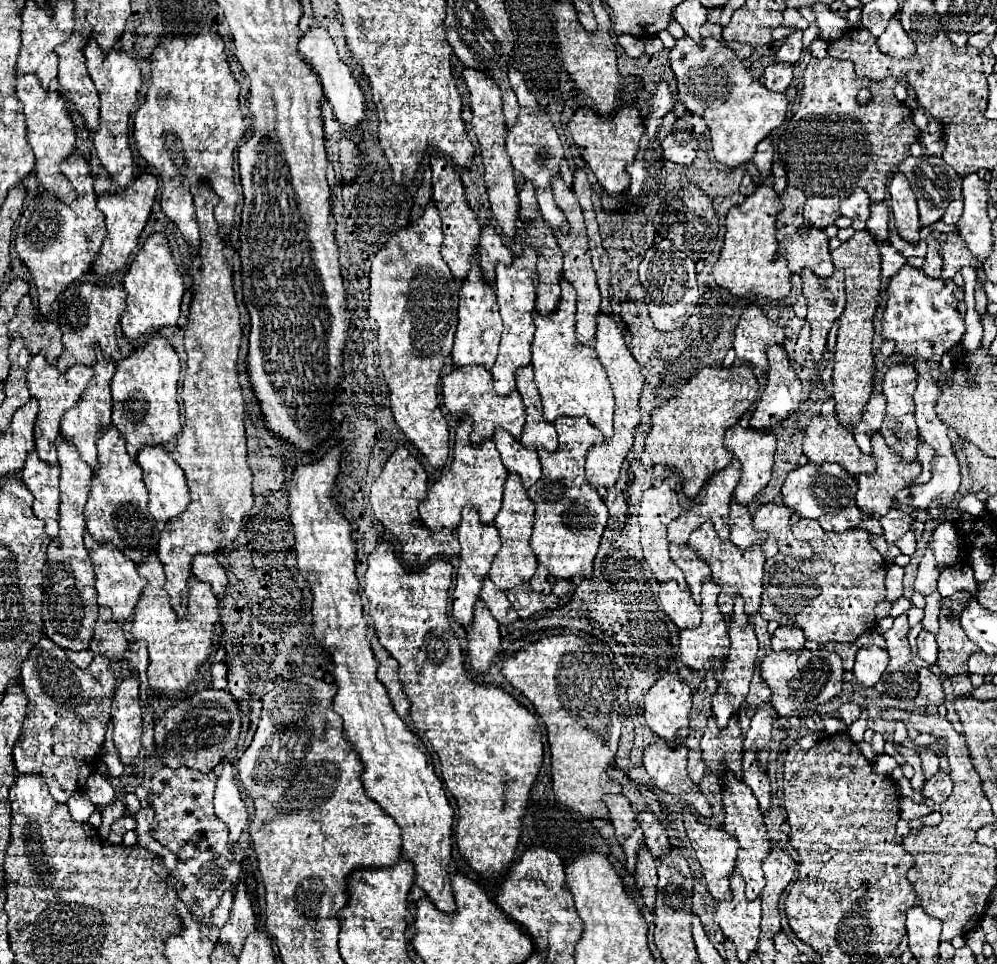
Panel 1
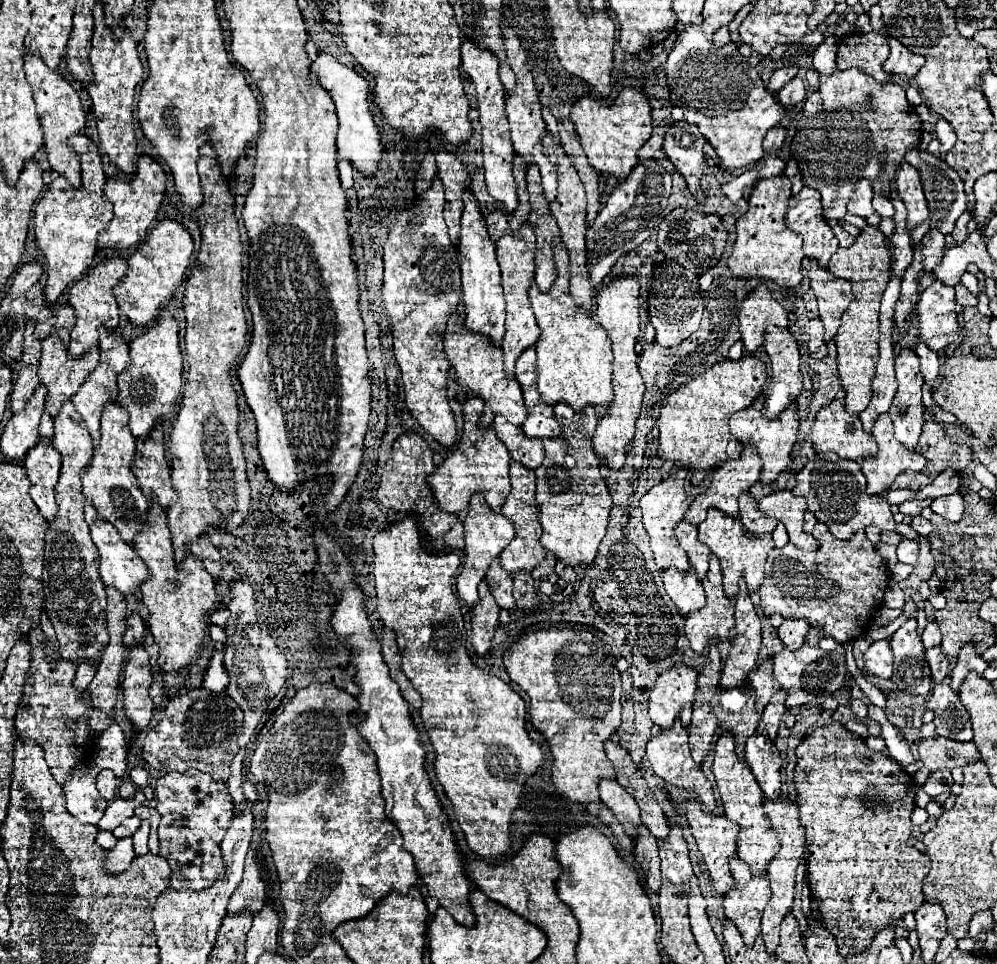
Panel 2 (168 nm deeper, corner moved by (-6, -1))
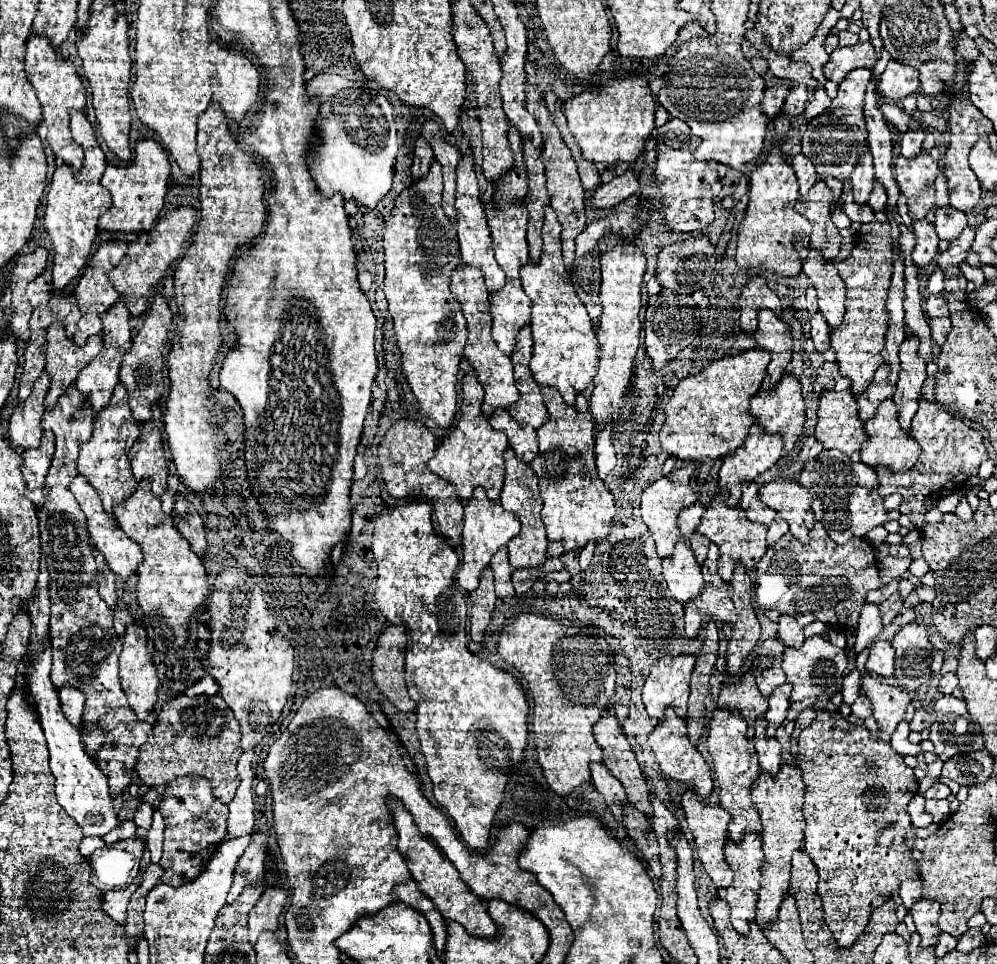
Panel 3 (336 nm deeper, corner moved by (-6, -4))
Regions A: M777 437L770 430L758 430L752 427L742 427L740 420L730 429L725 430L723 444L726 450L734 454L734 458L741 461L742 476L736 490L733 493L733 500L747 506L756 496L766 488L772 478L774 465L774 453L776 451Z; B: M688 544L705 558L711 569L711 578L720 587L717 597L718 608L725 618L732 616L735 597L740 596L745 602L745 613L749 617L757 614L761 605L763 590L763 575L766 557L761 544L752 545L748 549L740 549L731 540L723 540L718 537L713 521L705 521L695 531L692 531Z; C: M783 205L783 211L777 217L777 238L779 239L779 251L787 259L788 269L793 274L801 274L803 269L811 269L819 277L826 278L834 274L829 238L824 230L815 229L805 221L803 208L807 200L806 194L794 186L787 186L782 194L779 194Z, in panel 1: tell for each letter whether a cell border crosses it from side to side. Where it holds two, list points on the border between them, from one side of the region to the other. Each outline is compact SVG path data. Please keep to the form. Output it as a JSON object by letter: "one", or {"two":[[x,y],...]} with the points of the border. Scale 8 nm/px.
{"A":"one","B":"one","C":"one"}

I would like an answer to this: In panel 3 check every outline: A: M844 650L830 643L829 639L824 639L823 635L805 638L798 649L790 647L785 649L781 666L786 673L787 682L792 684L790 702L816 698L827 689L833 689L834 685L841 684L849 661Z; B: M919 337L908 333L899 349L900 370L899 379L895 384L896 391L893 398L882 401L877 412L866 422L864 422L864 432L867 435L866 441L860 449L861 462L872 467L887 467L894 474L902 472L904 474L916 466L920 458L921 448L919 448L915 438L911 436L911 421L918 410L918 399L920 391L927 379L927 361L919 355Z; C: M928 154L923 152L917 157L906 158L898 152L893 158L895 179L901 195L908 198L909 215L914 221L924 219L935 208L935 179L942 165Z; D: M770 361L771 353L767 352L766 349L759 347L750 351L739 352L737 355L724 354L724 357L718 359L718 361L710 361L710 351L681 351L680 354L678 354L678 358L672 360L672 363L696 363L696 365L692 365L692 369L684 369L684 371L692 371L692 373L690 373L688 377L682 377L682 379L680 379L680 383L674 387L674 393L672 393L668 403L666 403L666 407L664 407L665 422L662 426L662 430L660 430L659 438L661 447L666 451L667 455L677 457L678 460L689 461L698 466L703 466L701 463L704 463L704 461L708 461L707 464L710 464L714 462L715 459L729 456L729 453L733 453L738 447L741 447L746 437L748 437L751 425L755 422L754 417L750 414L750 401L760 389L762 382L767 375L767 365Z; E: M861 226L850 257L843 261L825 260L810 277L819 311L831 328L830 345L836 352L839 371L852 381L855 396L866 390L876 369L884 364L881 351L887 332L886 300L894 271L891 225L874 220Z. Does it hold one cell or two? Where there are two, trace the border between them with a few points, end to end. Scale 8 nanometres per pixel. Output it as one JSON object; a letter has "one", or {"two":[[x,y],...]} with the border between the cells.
{"A":"one","B":{"two":[[893,398],[893,403],[898,413],[897,421],[906,431],[910,432]]},"C":"one","D":"one","E":{"two":[[836,261],[835,268],[845,288],[844,312],[841,321],[831,329]]}}

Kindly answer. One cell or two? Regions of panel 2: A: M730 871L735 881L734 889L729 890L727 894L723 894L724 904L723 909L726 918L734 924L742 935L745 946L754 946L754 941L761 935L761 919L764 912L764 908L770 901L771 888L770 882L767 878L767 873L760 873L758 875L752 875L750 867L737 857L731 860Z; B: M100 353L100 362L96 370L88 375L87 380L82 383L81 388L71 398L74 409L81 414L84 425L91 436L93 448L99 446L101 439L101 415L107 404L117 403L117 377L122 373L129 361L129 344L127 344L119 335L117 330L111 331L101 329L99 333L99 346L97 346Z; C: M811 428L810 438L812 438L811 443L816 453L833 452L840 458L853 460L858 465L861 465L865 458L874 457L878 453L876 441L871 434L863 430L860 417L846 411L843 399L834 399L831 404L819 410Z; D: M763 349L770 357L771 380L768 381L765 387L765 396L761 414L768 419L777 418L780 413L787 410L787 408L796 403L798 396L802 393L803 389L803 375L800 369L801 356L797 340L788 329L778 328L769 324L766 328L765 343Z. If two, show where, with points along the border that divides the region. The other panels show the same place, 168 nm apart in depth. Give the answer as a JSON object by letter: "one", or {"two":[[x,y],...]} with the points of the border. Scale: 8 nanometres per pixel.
{"A":"one","B":"one","C":"one","D":"one"}

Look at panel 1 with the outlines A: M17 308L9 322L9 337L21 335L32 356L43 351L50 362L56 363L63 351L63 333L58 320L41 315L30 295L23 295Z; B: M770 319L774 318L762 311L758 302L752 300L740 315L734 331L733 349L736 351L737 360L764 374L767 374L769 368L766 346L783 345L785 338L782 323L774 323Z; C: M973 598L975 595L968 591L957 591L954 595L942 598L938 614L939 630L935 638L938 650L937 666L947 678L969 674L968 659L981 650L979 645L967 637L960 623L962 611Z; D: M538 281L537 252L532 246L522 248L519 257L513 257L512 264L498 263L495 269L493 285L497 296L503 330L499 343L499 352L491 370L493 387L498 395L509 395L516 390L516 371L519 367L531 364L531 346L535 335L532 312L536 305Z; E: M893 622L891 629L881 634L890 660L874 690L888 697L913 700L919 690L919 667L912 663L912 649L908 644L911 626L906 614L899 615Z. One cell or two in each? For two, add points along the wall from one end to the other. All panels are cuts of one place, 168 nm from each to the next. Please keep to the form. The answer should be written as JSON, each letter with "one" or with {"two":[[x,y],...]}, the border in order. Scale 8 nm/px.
{"A":"one","B":"one","C":"one","D":"one","E":"one"}

